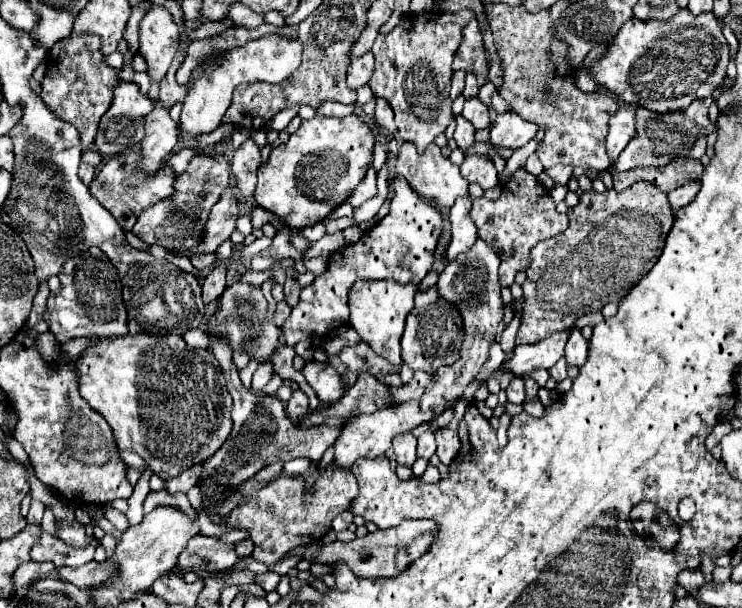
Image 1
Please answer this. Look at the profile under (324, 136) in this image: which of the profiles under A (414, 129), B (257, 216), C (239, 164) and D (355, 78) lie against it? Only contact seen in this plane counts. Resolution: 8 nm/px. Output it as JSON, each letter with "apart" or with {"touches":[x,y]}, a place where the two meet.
{"A":"apart","B":{"touches":[263,208]},"C":{"touches":[256,184]},"D":"apart"}

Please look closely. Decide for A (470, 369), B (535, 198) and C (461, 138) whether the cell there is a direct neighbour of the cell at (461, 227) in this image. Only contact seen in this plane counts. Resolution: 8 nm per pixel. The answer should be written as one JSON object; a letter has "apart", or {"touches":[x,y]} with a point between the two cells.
{"A":{"touches":[462,253]},"B":{"touches":[472,219]},"C":"apart"}

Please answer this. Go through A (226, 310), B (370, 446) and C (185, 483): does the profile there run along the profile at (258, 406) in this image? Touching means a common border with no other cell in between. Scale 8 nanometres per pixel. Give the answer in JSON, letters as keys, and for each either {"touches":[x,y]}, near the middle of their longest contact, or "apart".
{"A":{"touches":[225,342]},"B":{"touches":[336,438]},"C":{"touches":[199,475]}}

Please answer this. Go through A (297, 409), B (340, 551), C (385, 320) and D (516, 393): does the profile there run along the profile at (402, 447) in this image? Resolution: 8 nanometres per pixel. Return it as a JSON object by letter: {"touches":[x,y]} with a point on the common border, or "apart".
{"A":"apart","B":"apart","C":"apart","D":"apart"}

